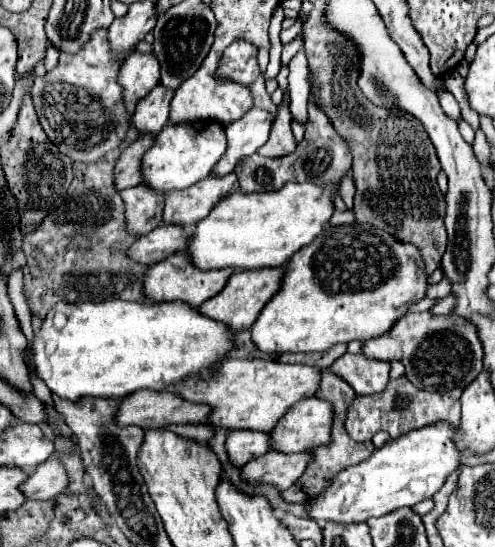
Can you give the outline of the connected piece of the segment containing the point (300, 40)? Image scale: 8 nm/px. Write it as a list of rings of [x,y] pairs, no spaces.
[[[300,31],[290,43],[286,43],[282,46],[281,53],[281,63],[282,65],[288,65],[290,63],[290,59],[300,51],[304,47],[304,31]]]

